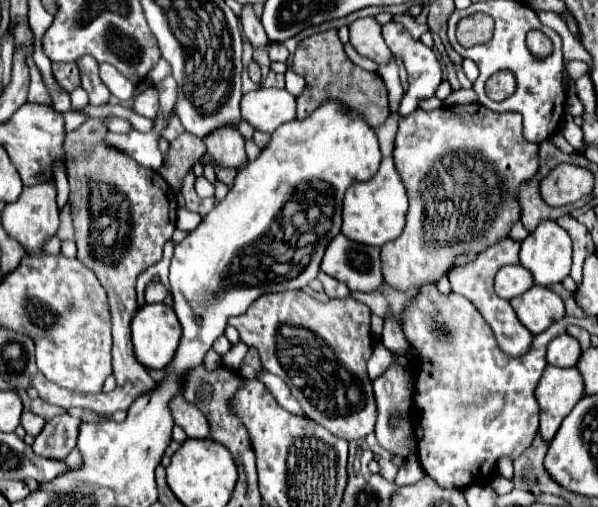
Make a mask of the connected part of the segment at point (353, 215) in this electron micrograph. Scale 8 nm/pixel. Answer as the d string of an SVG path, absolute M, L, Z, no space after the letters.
M393 157L383 158L379 172L367 182L353 182L345 192L343 202L343 234L359 244L383 246L397 240L405 228L405 214L409 210L407 192L403 180L395 168Z

